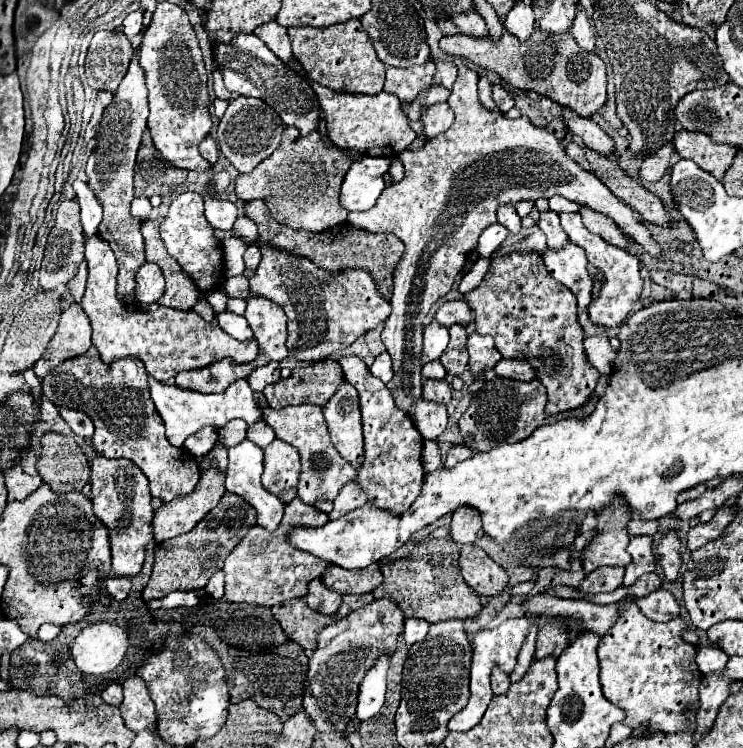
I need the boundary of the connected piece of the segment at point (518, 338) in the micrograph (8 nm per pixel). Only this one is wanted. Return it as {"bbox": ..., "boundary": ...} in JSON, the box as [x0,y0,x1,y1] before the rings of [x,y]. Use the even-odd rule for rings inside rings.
{"bbox":[465,252,599,416],"boundary":[[[511,252],[491,258],[483,282],[467,292],[465,300],[477,314],[477,332],[491,334],[503,358],[521,358],[535,368],[537,378],[545,384],[549,394],[545,408],[549,416],[581,408],[589,402],[599,372],[585,358],[583,328],[577,320],[575,296],[569,288],[551,278],[541,254]]]}

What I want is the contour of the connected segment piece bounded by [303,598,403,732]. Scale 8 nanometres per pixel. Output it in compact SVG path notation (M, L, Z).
M393 598L373 600L371 604L351 612L349 616L329 624L319 632L317 648L309 658L303 696L303 710L309 716L313 716L311 720L315 724L315 730L319 732L345 730L345 726L348 725L347 716L351 720L355 714L363 674L375 664L375 660L381 654L391 656L397 650L397 638L401 632L403 632L403 612L397 608Z

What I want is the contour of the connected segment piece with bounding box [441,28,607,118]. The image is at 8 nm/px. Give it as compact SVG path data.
M535 28L525 42L519 42L519 38L507 30L499 40L491 40L491 36L477 38L469 34L455 34L445 36L441 40L441 48L445 54L463 58L481 70L497 72L505 82L519 90L533 90L585 118L593 116L607 100L605 62L595 52L581 50L569 32L551 34Z

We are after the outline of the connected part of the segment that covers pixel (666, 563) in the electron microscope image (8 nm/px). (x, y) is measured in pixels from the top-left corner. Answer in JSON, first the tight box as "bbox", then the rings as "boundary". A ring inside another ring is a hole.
{"bbox":[657,532,681,580],"boundary":[[[669,532],[661,544],[657,546],[659,552],[659,564],[667,576],[667,580],[675,580],[679,574],[679,566],[681,566],[681,556],[679,556],[679,538],[675,532]]]}

